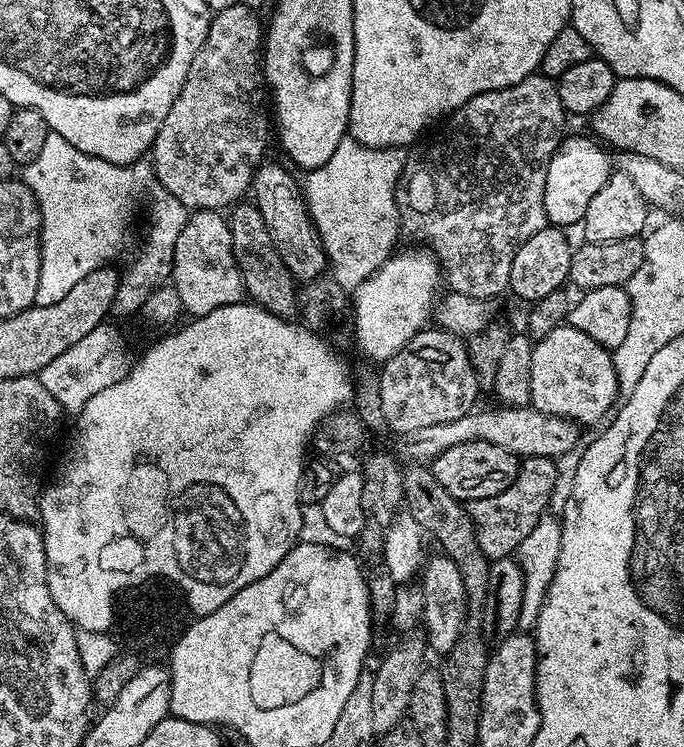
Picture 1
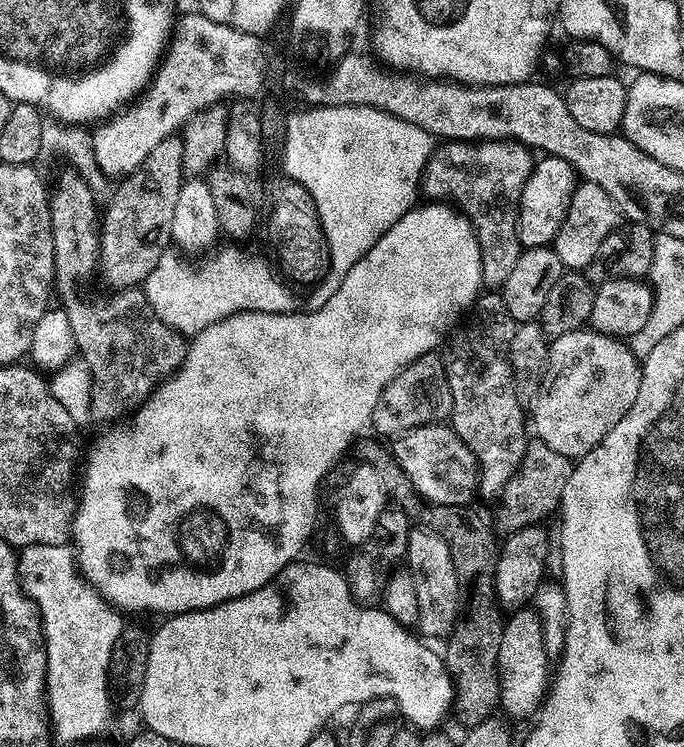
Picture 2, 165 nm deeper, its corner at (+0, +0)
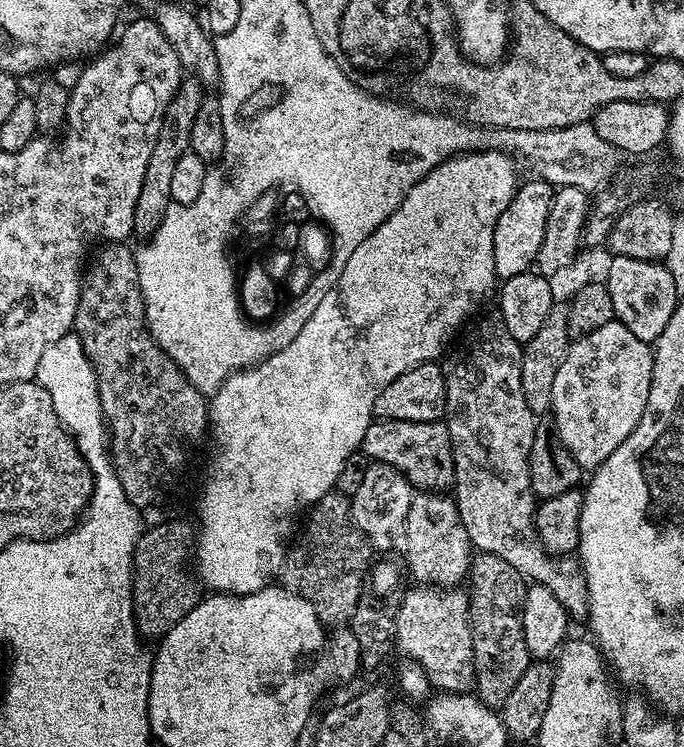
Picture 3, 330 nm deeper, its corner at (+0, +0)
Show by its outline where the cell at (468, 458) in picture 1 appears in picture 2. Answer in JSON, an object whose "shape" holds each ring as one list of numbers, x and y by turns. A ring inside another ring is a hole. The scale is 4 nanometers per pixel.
{"shape":[[447,423,427,424,426,426,418,426,409,432,404,432,391,441,390,451,393,458,398,462,400,469,406,474,406,478,410,478,412,488,418,495,424,497,427,503,468,504,471,501,471,496,475,497,477,495,480,469,476,462,476,456,471,448,467,448,456,437,455,430]]}

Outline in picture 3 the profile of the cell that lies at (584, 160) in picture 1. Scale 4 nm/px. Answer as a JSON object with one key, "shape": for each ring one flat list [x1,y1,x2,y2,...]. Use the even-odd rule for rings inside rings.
{"shape":[[531,178,519,185,506,210,498,218,494,226,494,238,492,239,491,267,494,266,495,275,501,281,514,278,514,274,522,274,529,271,536,263,536,255,542,246,542,234,546,234,546,218,550,218,550,206,552,205,553,185,547,180]]}

